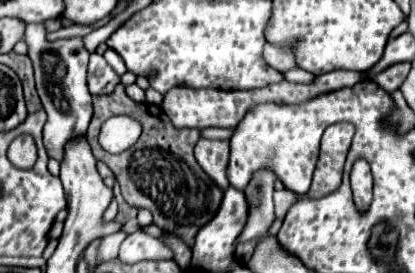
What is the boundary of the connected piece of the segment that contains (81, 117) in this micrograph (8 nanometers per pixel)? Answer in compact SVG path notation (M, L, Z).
M29 24L27 32L25 32L25 42L29 44L29 58L35 68L37 92L39 92L41 104L47 112L47 122L43 128L43 144L45 144L49 158L63 162L65 144L87 132L87 126L89 126L89 120L93 114L91 94L87 90L87 80L85 80L89 52L83 46L83 38L47 42L45 34L35 36L33 32L35 32L33 24Z

